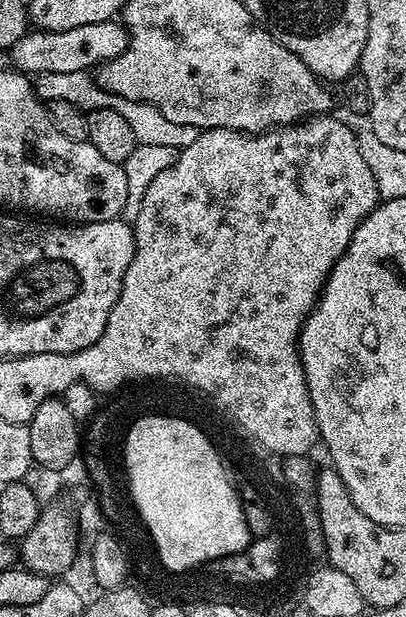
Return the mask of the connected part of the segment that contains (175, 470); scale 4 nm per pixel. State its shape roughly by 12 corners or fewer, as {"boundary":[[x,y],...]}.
{"boundary":[[145,418],[123,469],[164,561],[246,553],[236,485],[193,426]]}

